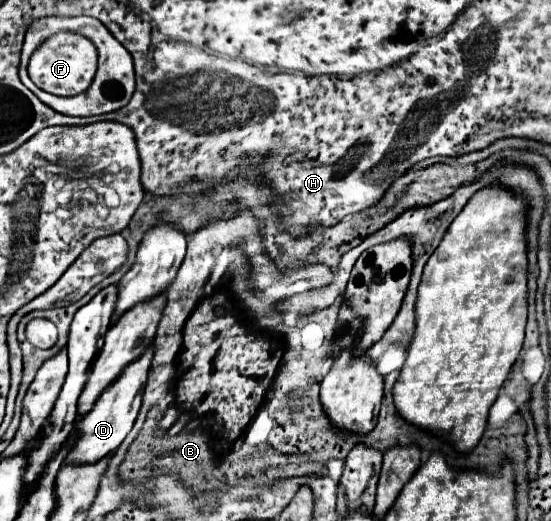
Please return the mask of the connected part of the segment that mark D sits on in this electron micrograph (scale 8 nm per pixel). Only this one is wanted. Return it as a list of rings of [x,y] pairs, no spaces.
[[[152,346],[142,354],[142,358],[138,358],[138,362],[132,362],[132,366],[128,366],[128,370],[124,370],[124,374],[108,390],[104,390],[104,394],[100,396],[100,402],[96,402],[94,410],[78,422],[76,440],[74,440],[72,450],[66,456],[64,464],[70,464],[70,466],[94,464],[94,462],[106,458],[108,454],[112,454],[124,442],[124,438],[132,430],[134,420],[140,410],[144,384],[146,384],[148,370],[150,370],[150,360],[152,360]]]

